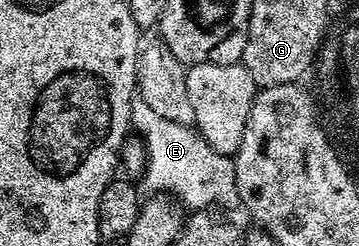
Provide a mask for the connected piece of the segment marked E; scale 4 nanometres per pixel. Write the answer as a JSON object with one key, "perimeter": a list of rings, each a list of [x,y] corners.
{"perimeter":[[[140,97],[131,100],[131,121],[138,138],[147,147],[147,166],[145,180],[155,193],[174,193],[187,209],[211,209],[214,203],[235,203],[239,198],[235,188],[235,164],[232,156],[223,155],[213,149],[194,126],[167,121],[150,108]]]}

